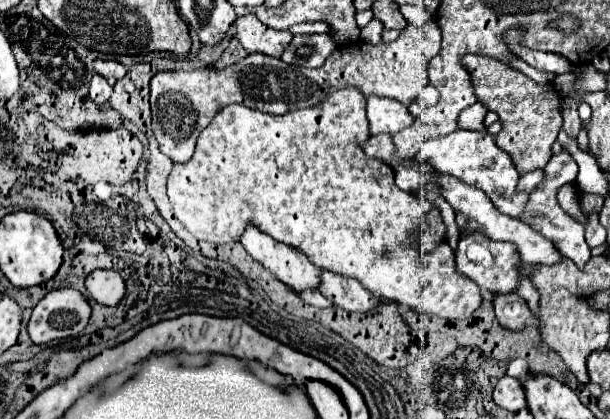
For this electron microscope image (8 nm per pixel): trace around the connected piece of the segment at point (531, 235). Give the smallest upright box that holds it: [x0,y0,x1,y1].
[439,174,563,264]

